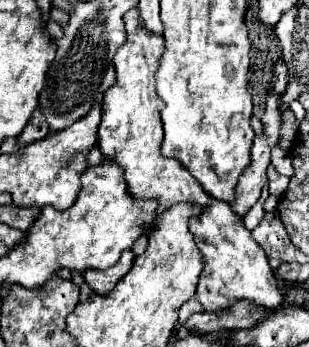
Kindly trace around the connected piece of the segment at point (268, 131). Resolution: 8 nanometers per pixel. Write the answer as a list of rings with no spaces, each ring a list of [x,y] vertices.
[[[271,93],[267,98],[265,113],[261,119],[263,125],[263,134],[267,139],[269,146],[274,147],[279,139],[281,114],[277,109],[277,97]]]

